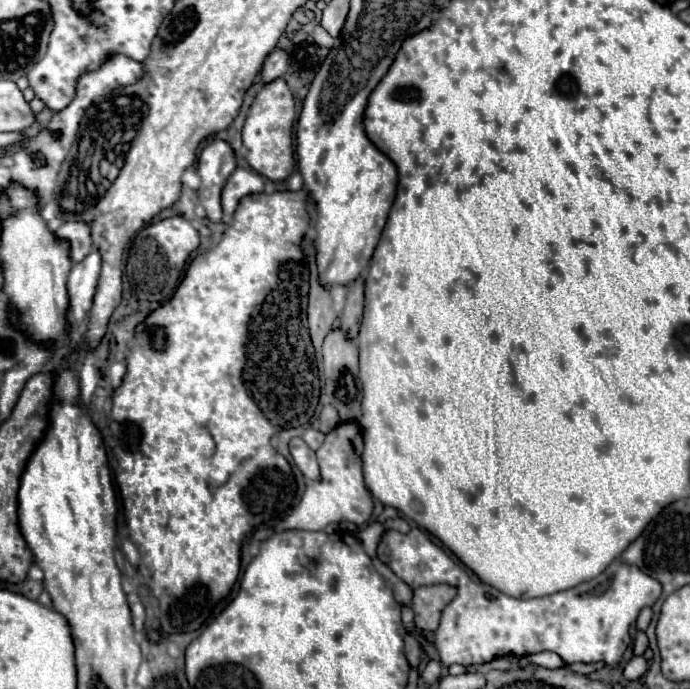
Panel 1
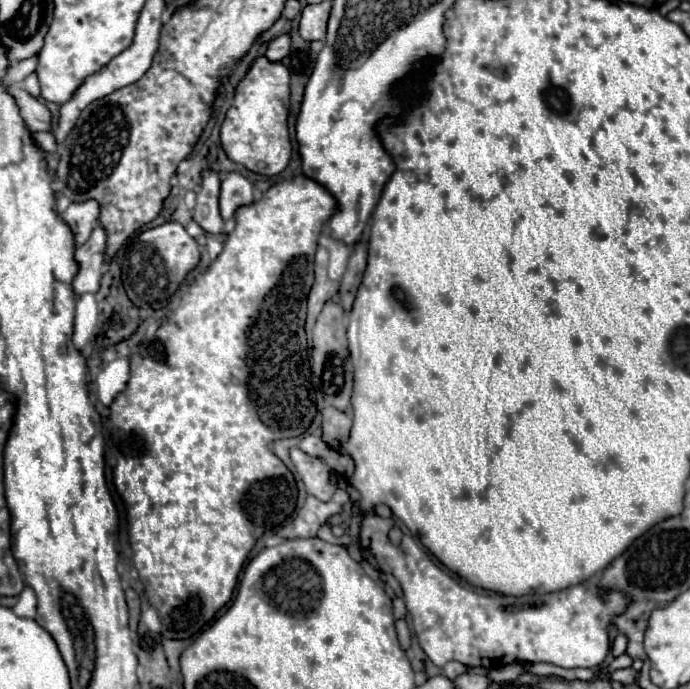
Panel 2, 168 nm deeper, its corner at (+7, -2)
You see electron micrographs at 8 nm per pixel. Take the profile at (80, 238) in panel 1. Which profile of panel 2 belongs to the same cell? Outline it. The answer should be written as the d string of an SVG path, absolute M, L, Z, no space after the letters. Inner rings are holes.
M97 200L71 202L61 216L71 226L77 246L81 246L83 242L87 242L93 228L99 224L99 202Z

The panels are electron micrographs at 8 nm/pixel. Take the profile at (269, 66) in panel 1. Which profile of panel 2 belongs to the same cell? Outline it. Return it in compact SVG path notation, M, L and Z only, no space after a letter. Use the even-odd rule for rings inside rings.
M283 34L283 36L277 36L275 40L271 40L265 56L269 60L283 60L289 54L289 50L291 50L291 36Z

